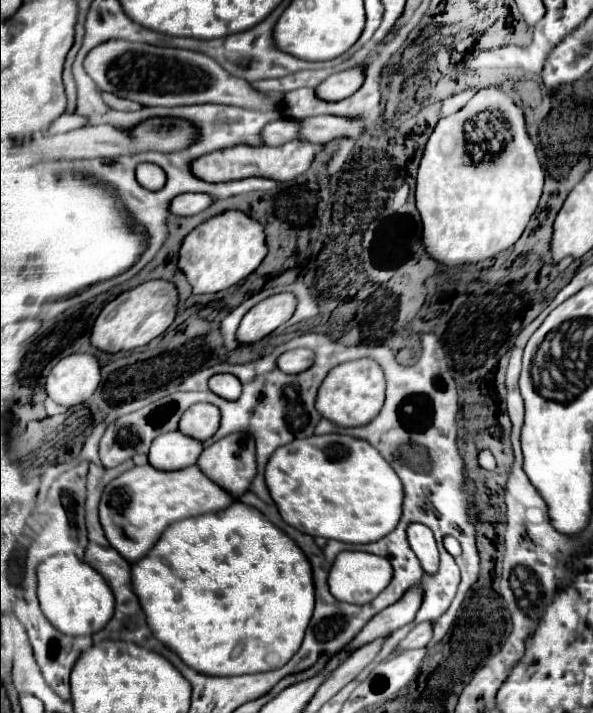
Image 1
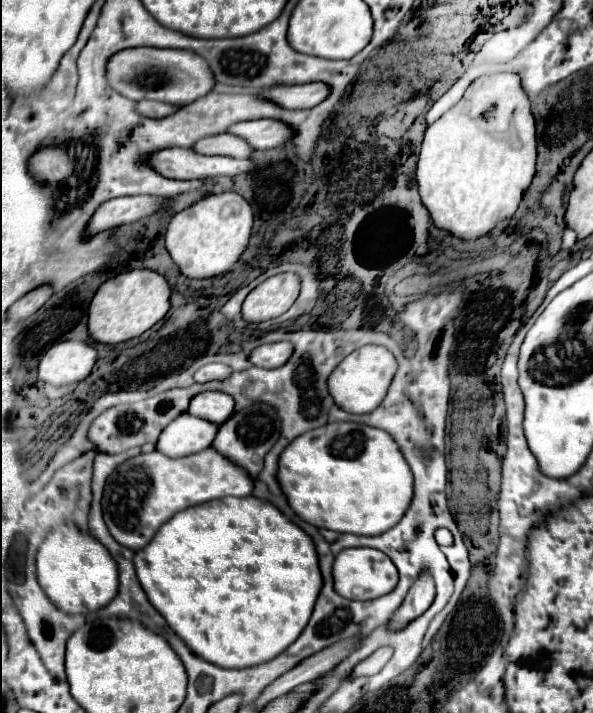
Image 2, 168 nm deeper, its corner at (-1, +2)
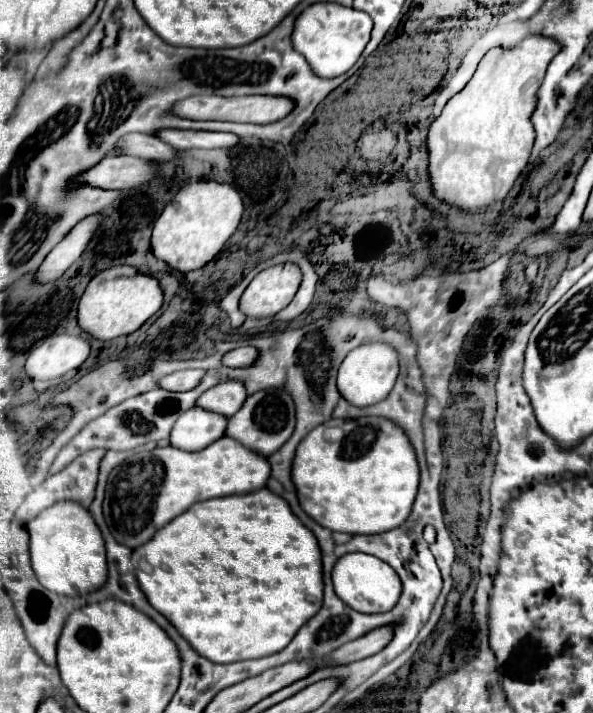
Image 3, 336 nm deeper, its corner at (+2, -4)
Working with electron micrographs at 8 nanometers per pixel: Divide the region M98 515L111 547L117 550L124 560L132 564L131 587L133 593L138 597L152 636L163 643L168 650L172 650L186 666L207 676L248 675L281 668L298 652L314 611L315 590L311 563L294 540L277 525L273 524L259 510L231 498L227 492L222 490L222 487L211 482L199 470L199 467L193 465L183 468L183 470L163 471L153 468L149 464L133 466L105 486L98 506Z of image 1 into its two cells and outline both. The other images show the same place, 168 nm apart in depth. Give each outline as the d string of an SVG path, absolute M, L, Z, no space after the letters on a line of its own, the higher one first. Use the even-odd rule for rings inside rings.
M145 464L133 466L105 486L98 515L111 547L129 564L135 564L153 549L165 530L175 522L224 510L233 501L234 498L211 482L196 465L163 471Z
M235 500L224 510L186 518L186 520L175 522L169 526L157 540L157 543L153 545L153 549L149 550L144 558L132 564L131 587L133 593L138 597L141 610L144 611L145 619L148 622L148 628L154 638L163 643L168 650L172 650L192 670L207 676L231 677L281 668L298 652L314 611L315 590L311 567L308 558L292 538L287 536L259 510Z

